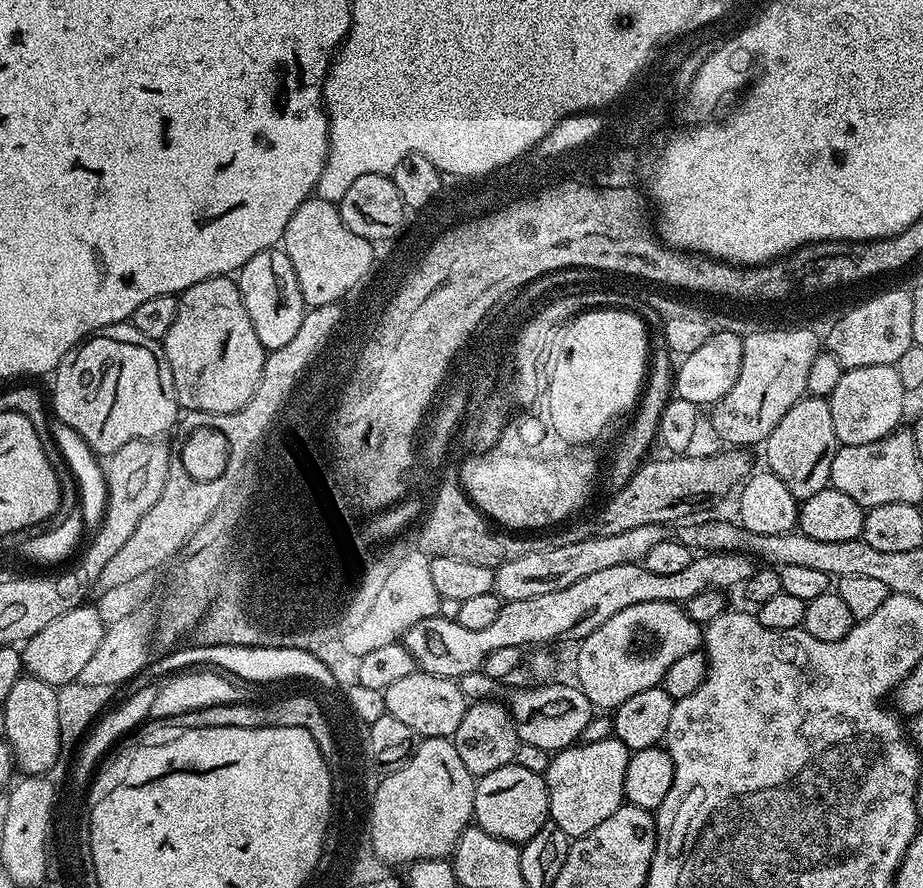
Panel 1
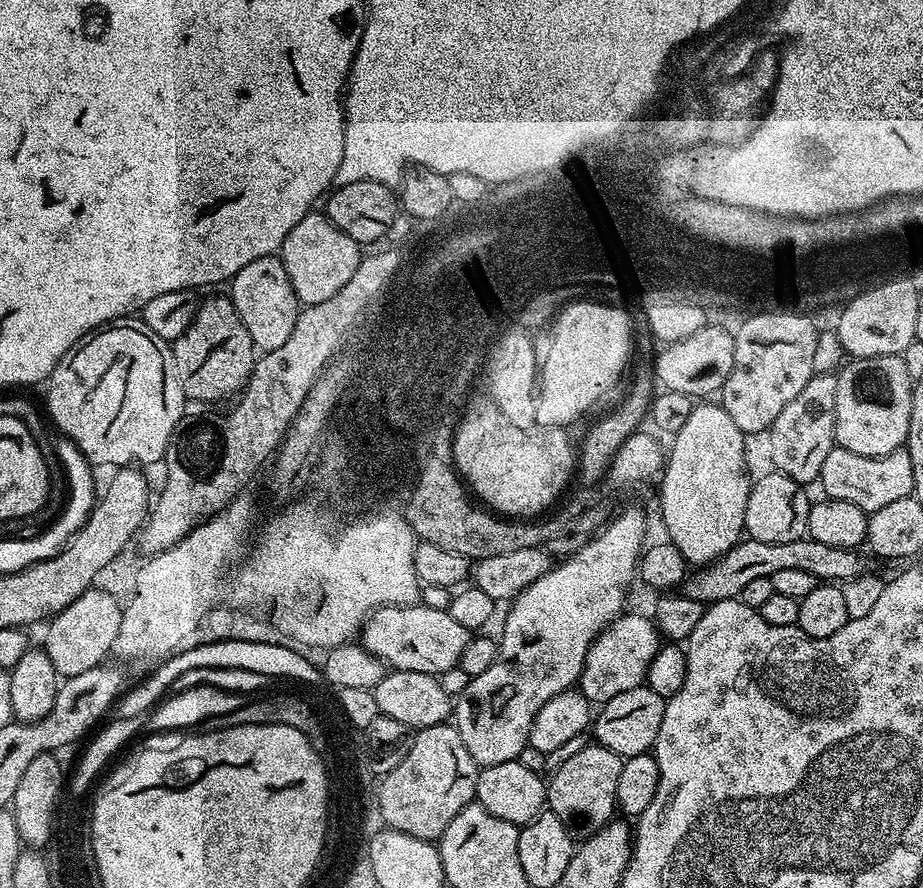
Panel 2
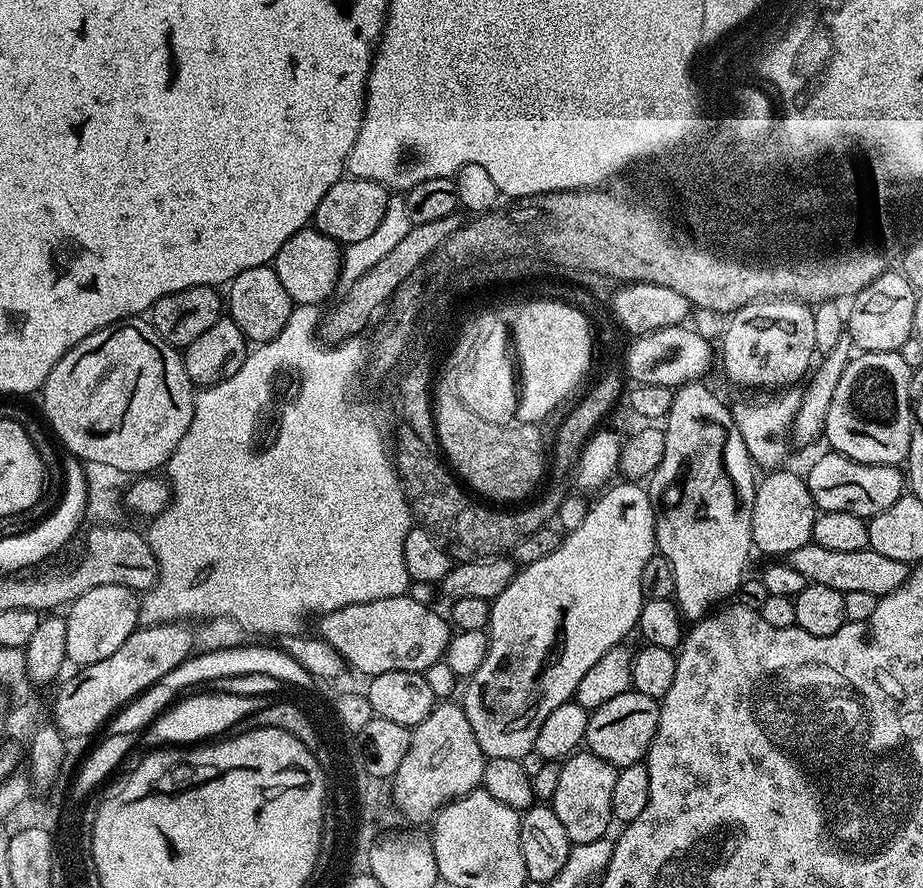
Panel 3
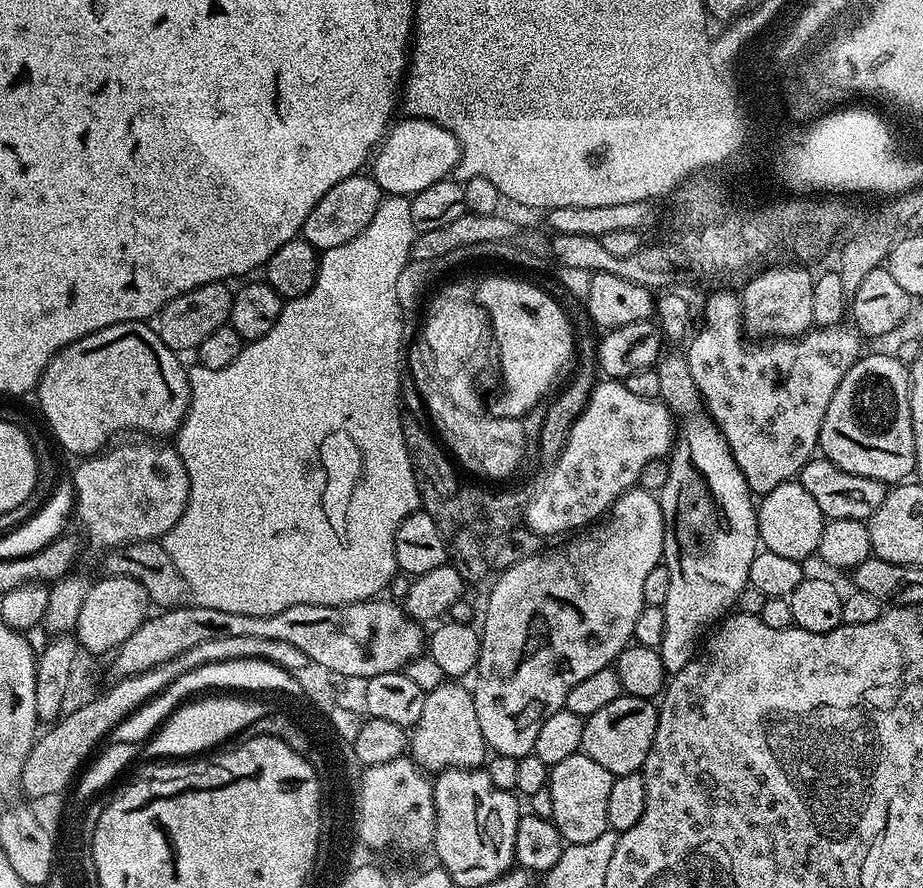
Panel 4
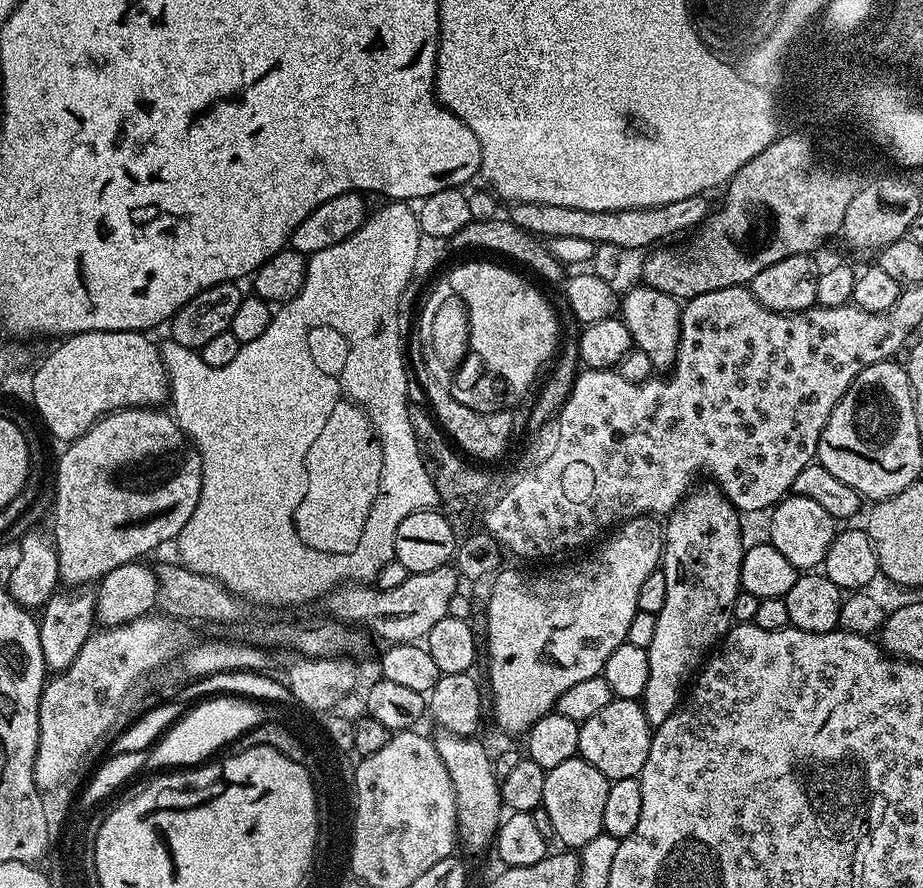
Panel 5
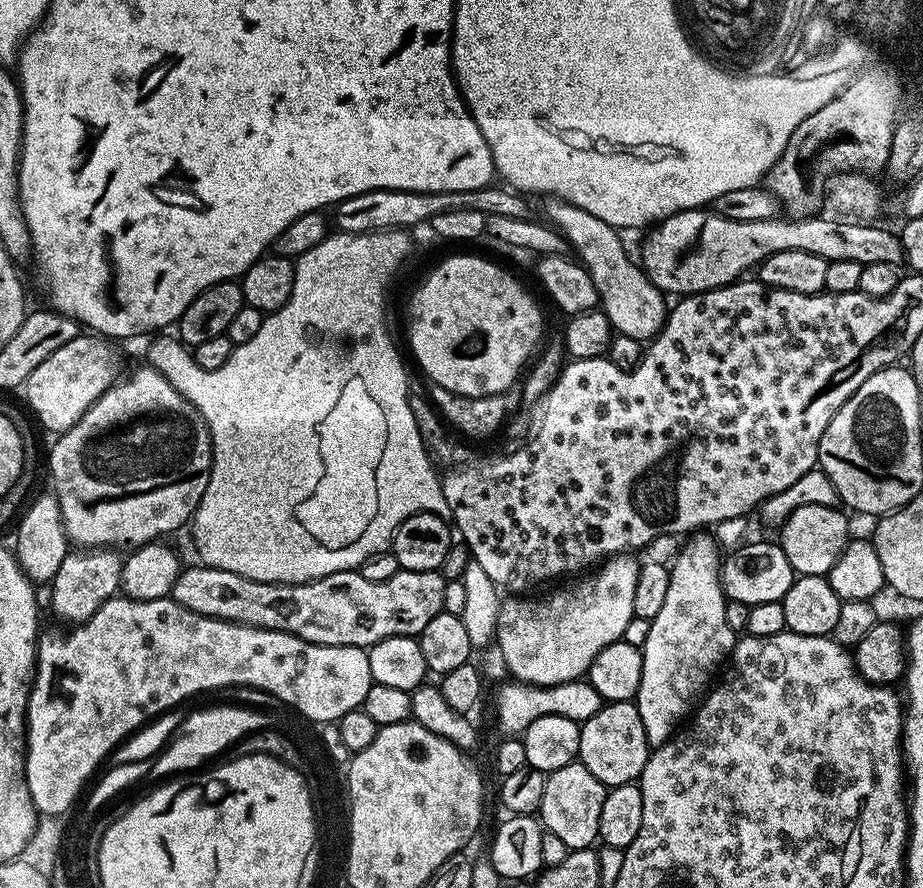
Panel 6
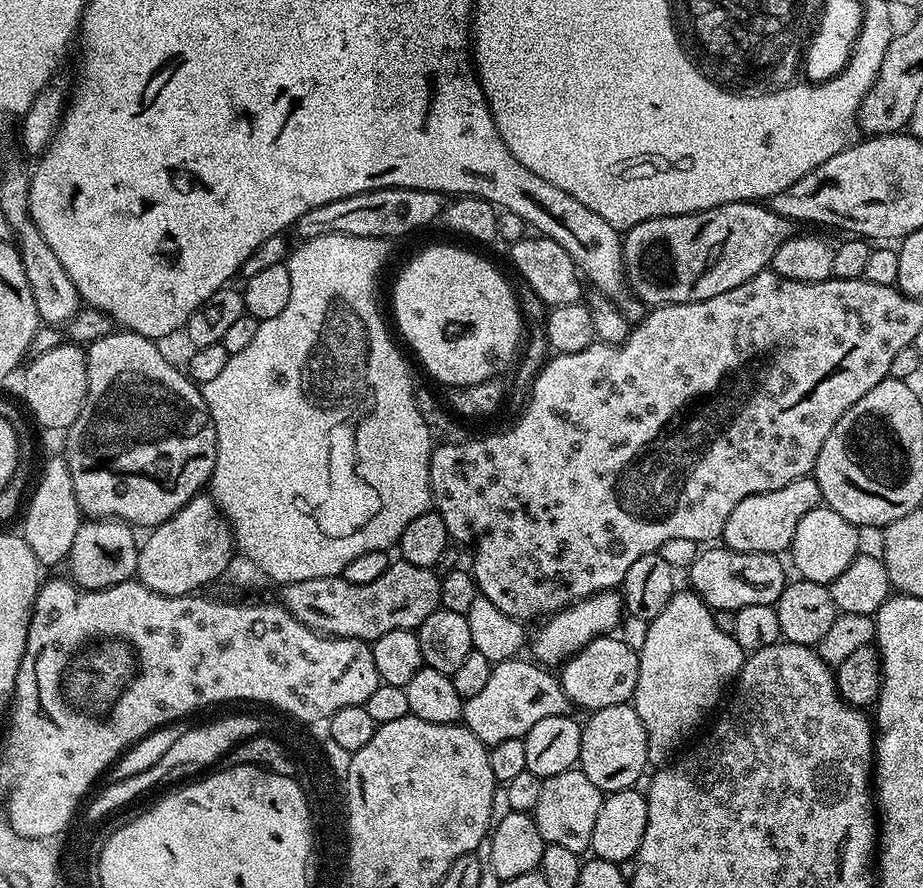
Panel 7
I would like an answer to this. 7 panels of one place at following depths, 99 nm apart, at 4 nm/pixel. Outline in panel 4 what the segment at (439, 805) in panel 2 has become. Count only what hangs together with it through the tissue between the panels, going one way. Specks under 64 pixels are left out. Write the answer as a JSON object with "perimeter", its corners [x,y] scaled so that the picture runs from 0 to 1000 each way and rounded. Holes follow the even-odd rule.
{"perimeter":[[[482,768],[475,771],[470,777],[459,780],[459,789],[457,791],[457,809],[453,809],[453,813],[445,821],[444,824],[444,851],[445,855],[450,856],[456,865],[459,866],[460,870],[464,872],[476,872],[483,865],[519,865],[525,859],[527,839],[522,831],[522,818],[518,818],[518,800],[514,800],[514,786],[511,785],[510,778],[506,774],[502,775],[502,769],[498,768]]]}

